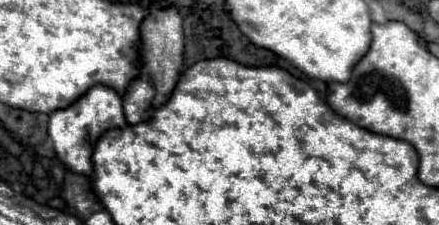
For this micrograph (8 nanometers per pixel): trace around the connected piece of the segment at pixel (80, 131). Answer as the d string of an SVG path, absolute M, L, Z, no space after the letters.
M105 85L91 87L79 101L75 101L67 109L59 109L51 113L49 119L49 137L53 141L57 157L67 165L69 171L79 175L91 175L93 173L93 149L99 137L109 129L123 129L127 125L123 117L121 97Z

